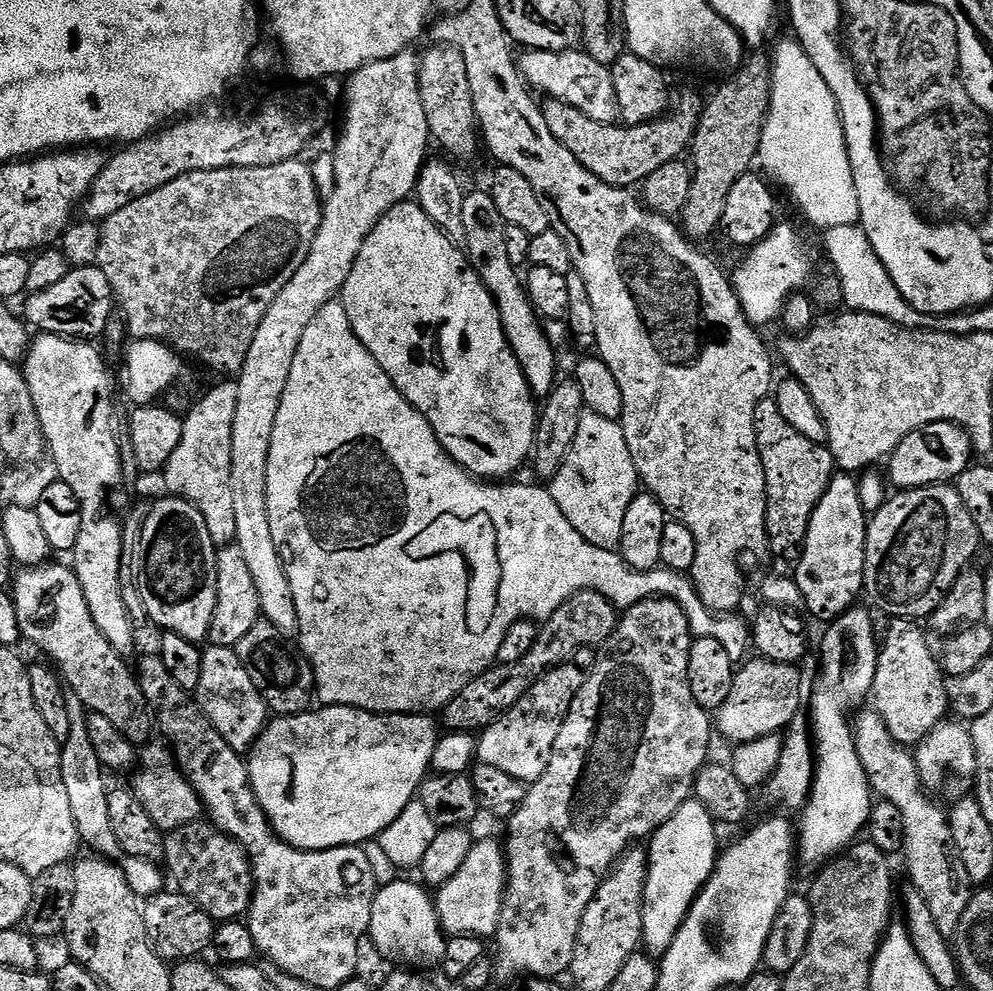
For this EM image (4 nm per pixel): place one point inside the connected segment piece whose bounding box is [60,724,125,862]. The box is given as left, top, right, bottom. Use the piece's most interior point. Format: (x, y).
(81, 770)

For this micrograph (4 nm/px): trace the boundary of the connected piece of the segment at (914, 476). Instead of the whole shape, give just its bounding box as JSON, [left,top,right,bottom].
[886,422,974,489]

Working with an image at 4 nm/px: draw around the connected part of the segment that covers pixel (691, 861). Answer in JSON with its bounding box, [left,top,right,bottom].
[640,798,717,957]

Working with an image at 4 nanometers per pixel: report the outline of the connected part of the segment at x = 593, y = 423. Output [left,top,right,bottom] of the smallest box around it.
[550,411,641,549]

